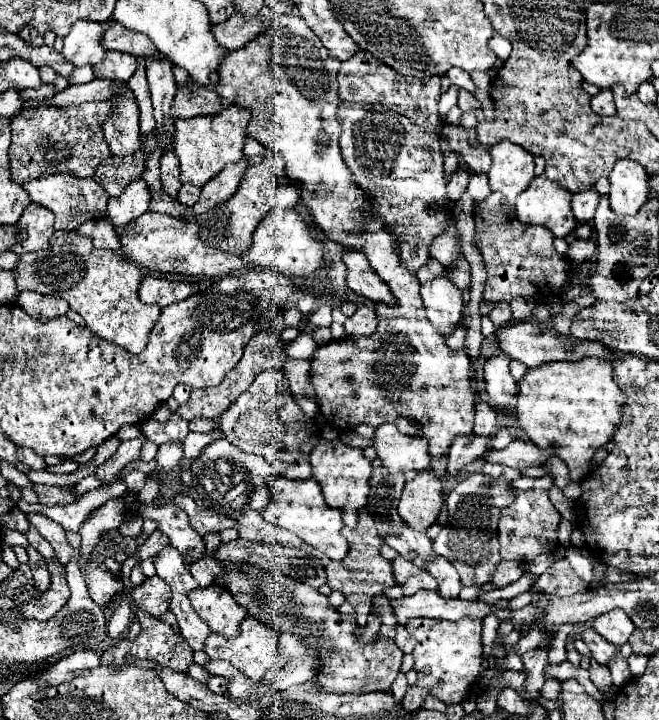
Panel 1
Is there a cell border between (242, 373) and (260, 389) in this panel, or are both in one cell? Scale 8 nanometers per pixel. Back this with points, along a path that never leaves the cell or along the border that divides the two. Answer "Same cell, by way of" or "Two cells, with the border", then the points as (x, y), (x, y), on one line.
Two cells, with the border (220, 416), (244, 391), (248, 390), (248, 387), (252, 385), (254, 379), (257, 379), (259, 374), (268, 369), (278, 369)

